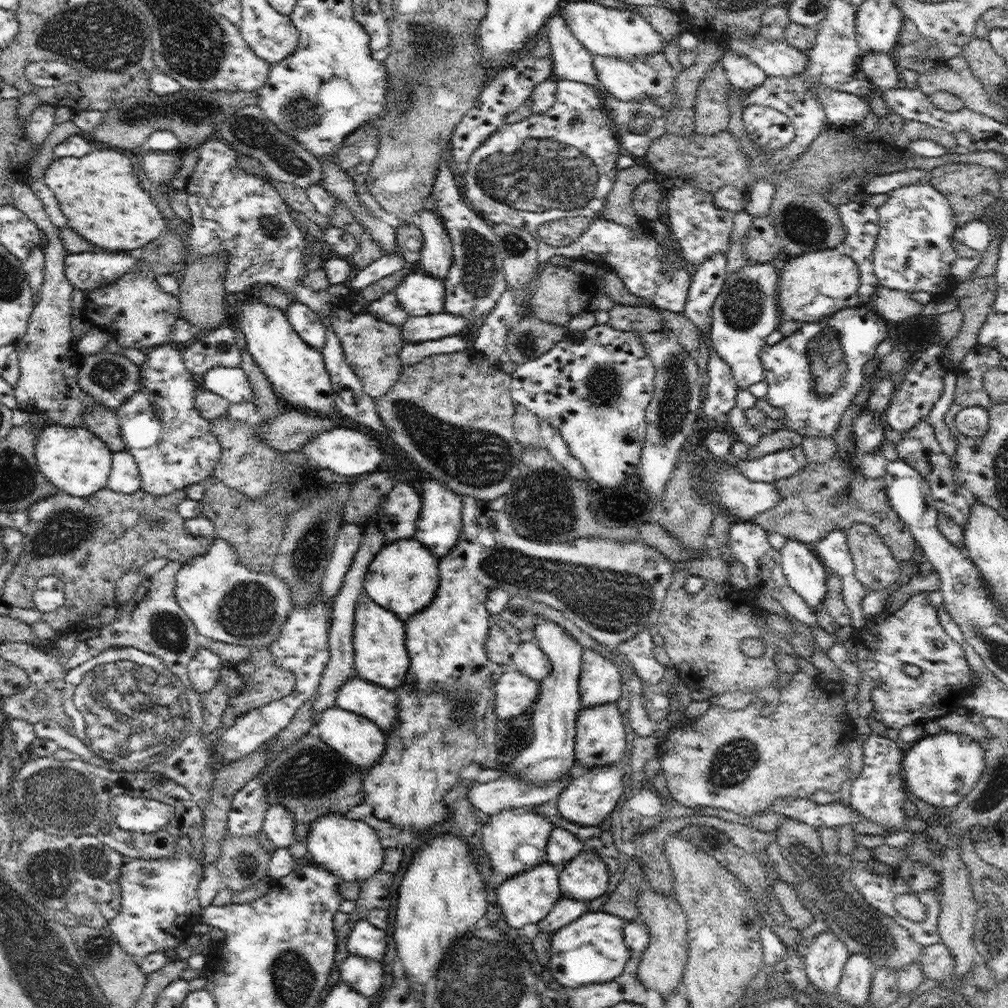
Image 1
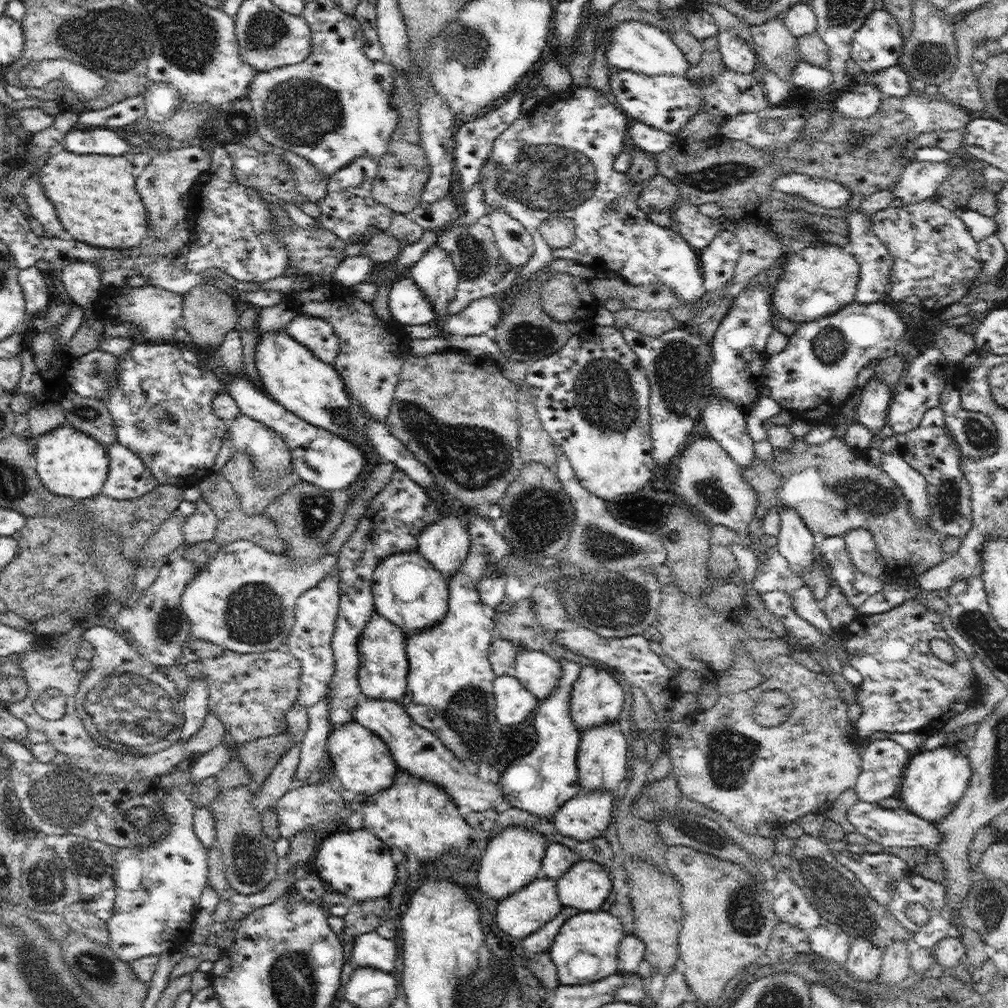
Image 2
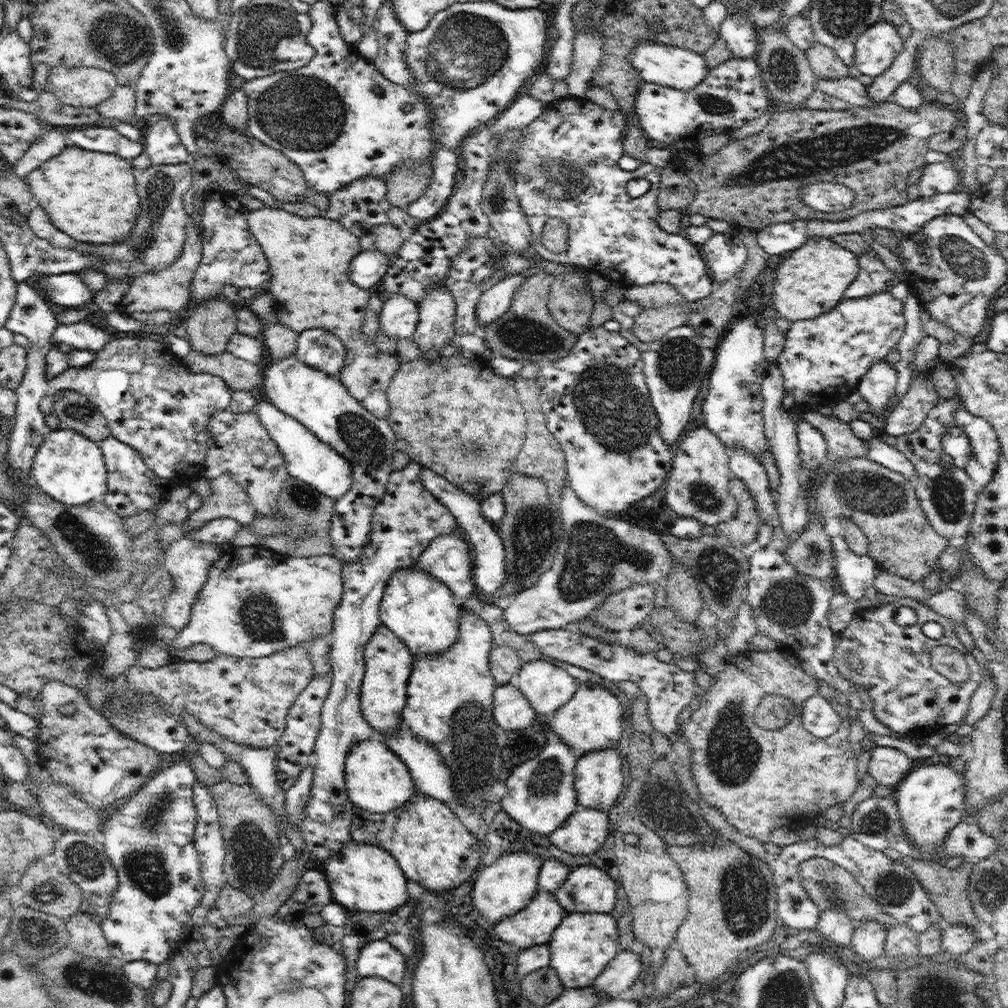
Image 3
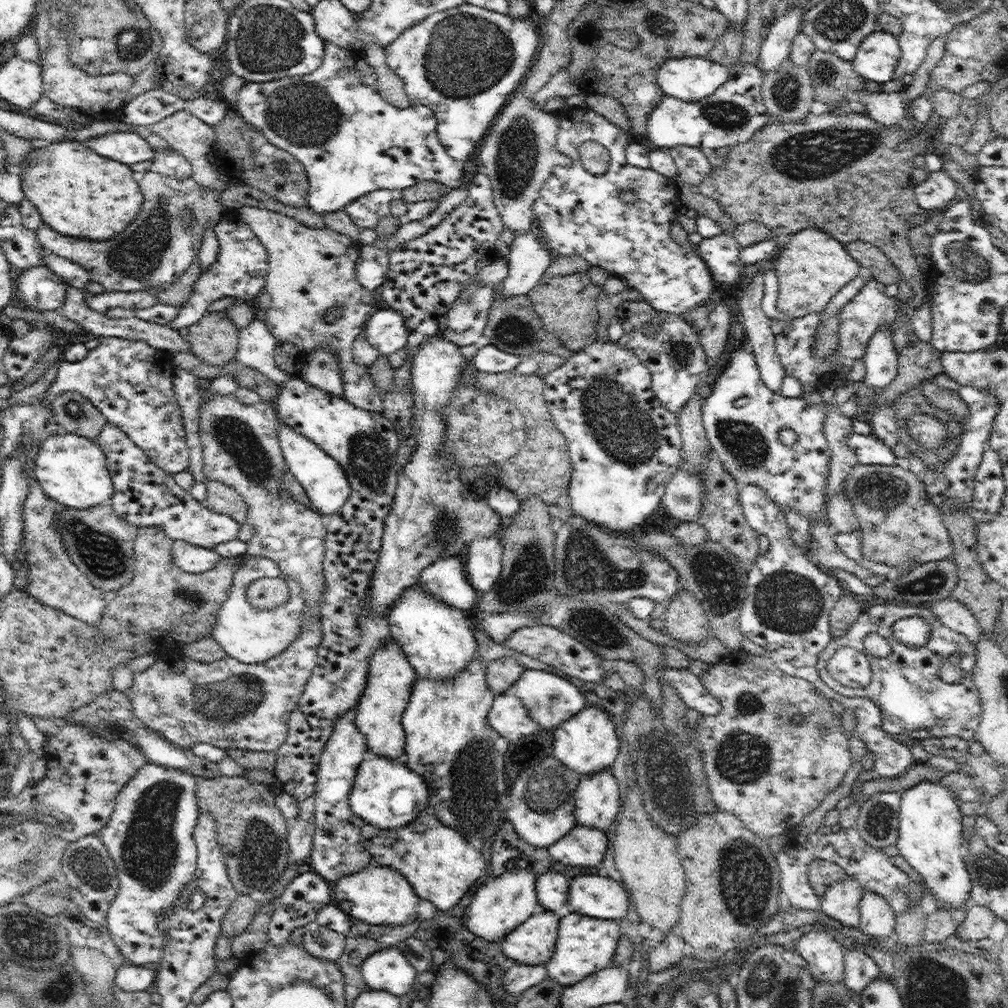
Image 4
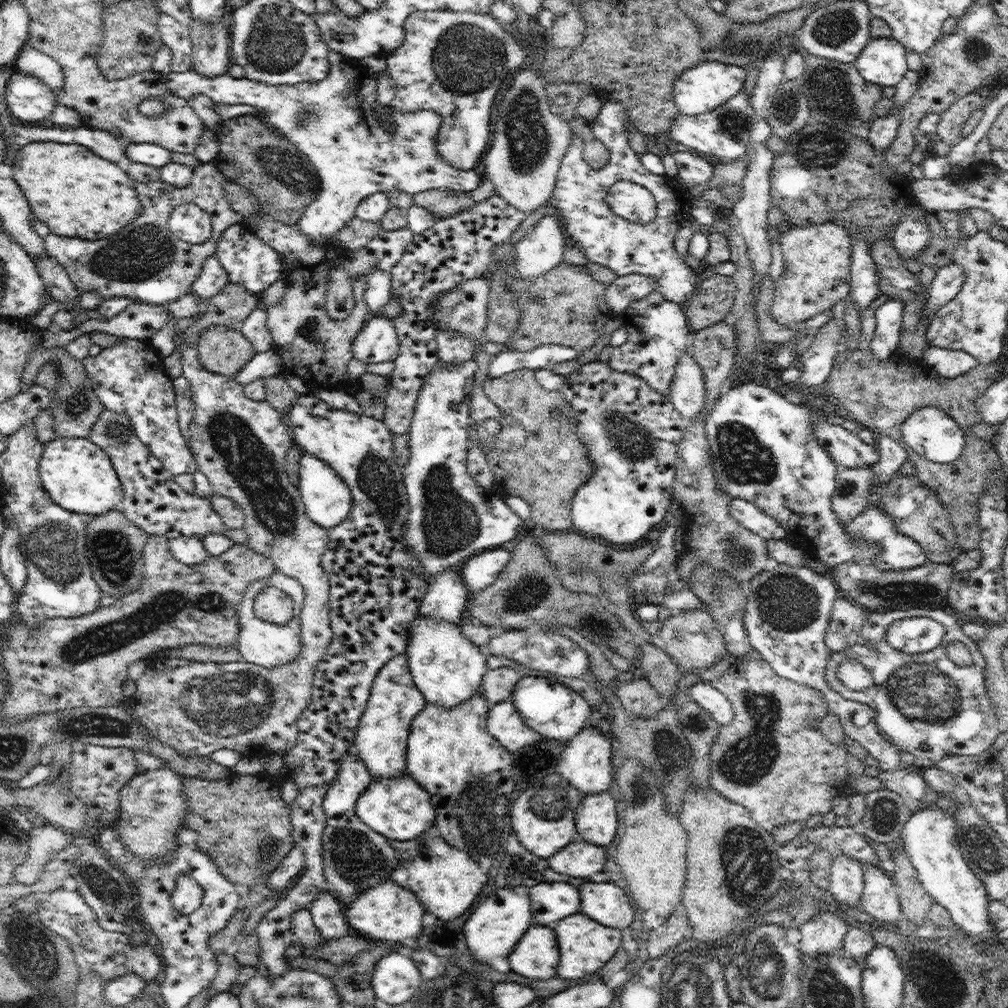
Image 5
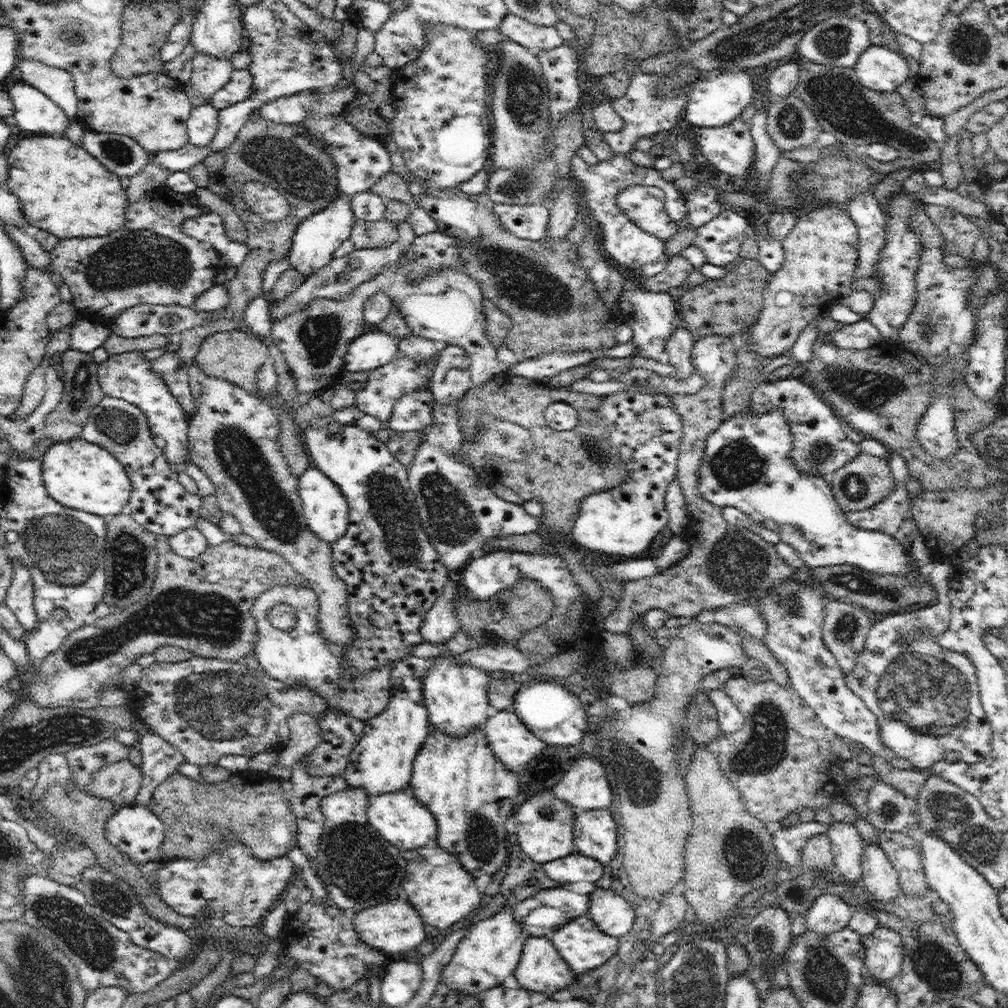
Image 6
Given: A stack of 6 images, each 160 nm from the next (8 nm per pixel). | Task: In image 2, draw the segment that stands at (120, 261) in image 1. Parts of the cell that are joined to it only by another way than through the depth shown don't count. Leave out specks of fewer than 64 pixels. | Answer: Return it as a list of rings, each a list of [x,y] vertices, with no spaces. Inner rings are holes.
[[[69,261],[62,274],[62,283],[68,296],[82,307],[94,304],[101,294],[102,272],[94,261]]]

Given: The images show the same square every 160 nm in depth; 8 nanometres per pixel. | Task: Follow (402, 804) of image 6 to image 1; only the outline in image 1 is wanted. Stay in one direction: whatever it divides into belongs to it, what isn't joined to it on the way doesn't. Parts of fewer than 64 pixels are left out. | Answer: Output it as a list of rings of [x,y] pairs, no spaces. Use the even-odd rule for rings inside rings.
[[[338,706],[322,712],[320,718],[316,719],[314,724],[315,734],[317,734],[328,746],[336,750],[348,763],[356,765],[362,777],[374,763],[378,763],[386,750],[387,736],[384,731],[374,725],[374,722],[368,721],[356,712],[340,709]]]

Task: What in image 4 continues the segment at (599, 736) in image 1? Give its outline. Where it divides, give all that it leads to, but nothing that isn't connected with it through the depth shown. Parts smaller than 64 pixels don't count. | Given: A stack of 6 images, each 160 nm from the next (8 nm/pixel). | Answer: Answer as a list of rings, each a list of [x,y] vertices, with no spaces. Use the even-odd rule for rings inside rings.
[[[612,768],[580,775],[574,798],[578,823],[604,832],[612,831],[622,811],[619,784]]]

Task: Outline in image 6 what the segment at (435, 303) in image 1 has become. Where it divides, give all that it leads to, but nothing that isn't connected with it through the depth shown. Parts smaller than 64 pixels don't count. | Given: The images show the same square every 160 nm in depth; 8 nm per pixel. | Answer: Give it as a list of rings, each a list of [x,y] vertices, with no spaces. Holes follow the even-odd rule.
[[[371,327],[348,346],[343,368],[350,372],[376,371],[388,365],[397,356],[397,339],[376,327]]]

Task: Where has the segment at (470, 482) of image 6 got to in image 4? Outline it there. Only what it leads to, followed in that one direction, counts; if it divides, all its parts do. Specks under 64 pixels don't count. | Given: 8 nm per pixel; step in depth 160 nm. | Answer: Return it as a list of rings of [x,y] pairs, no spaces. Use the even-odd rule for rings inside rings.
[[[437,332],[437,336],[433,336],[427,342],[424,342],[424,345],[416,351],[416,355],[414,355],[414,361],[412,361],[412,378],[411,378],[411,386],[413,386],[413,419],[411,420],[411,424],[413,424],[413,430],[415,430],[415,450],[412,453],[412,458],[410,458],[409,463],[406,466],[403,466],[403,469],[399,471],[397,478],[397,487],[396,493],[394,493],[394,502],[392,508],[390,509],[390,514],[386,517],[384,523],[384,532],[381,538],[381,549],[379,554],[379,559],[377,560],[376,568],[373,570],[373,577],[371,580],[370,594],[371,594],[371,613],[373,615],[377,615],[378,613],[386,612],[387,606],[389,604],[393,604],[394,601],[401,598],[401,594],[407,588],[411,588],[413,585],[417,585],[419,581],[420,575],[422,571],[430,566],[435,560],[439,558],[446,558],[447,556],[457,556],[459,552],[463,548],[467,548],[479,538],[489,538],[489,536],[495,536],[498,530],[501,529],[502,517],[498,514],[489,504],[488,501],[485,500],[483,496],[479,496],[473,491],[472,485],[462,483],[460,481],[460,471],[461,466],[458,463],[455,463],[455,460],[448,455],[445,455],[441,451],[441,444],[445,441],[446,432],[446,423],[445,423],[445,408],[447,404],[453,398],[454,393],[456,392],[457,386],[461,384],[461,378],[463,378],[463,372],[465,371],[465,366],[468,367],[468,359],[462,356],[462,352],[460,351],[460,347],[454,345],[454,342],[450,342],[445,338],[441,337],[441,334]]]

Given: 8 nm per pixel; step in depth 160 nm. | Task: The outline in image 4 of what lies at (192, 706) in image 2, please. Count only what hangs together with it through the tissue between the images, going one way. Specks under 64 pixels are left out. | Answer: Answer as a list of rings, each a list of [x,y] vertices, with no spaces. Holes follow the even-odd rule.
[[[147,764],[119,792],[108,825],[98,834],[115,862],[119,880],[118,894],[107,910],[105,926],[127,962],[157,967],[161,961],[167,936],[158,928],[158,917],[171,911],[182,887],[190,882],[195,873],[197,846],[193,834],[199,813],[194,776],[184,770]]]

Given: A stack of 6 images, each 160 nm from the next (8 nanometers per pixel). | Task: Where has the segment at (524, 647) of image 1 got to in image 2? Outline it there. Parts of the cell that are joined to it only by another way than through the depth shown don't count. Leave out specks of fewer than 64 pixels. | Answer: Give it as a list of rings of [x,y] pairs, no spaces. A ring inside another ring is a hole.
[[[520,650],[513,667],[516,678],[539,702],[556,693],[563,675],[562,665],[556,658],[540,650]]]

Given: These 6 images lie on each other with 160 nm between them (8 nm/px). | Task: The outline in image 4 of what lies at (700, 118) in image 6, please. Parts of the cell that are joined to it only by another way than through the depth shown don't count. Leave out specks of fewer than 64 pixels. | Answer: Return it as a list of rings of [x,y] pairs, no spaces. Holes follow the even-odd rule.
[[[707,57],[667,58],[657,70],[656,80],[665,95],[696,102],[726,84],[730,69]]]

